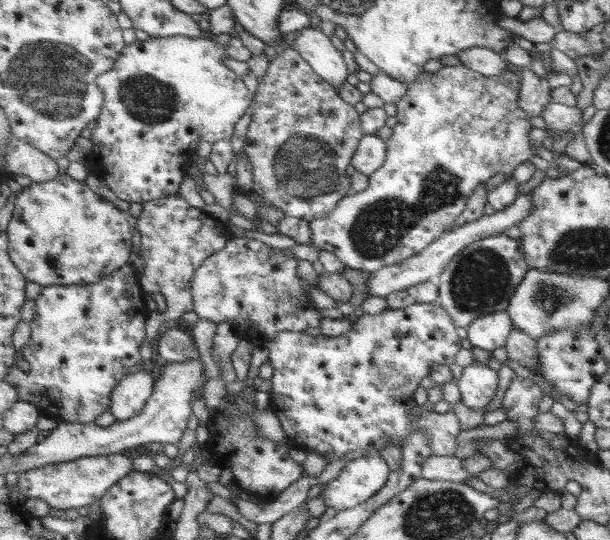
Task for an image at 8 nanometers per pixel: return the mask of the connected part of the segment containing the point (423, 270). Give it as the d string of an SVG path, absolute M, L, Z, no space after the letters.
M534 191L530 194L523 194L519 199L510 205L507 209L495 212L491 216L485 216L479 221L468 223L468 225L457 226L457 229L449 230L445 235L436 239L427 250L420 254L414 255L412 258L406 259L400 264L385 266L383 269L376 271L376 274L368 281L368 290L373 296L386 297L401 291L418 283L423 283L427 280L438 281L440 275L447 269L447 266L457 255L459 255L466 247L469 247L476 241L505 233L510 227L515 227L521 223L534 208Z

